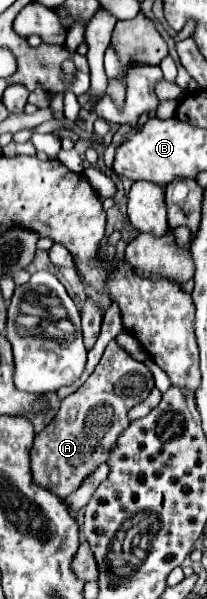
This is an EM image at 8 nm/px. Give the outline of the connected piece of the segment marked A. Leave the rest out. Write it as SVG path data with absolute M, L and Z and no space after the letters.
M110 342L102 354L102 360L90 374L90 378L74 394L70 394L68 398L62 400L62 406L60 406L58 414L54 416L54 420L40 434L36 434L34 446L30 450L34 482L38 486L54 492L60 498L66 498L68 494L72 494L82 484L84 476L92 474L102 462L108 460L108 452L112 452L112 448L116 446L120 432L124 432L124 428L128 428L128 422L130 422L128 410L132 406L136 406L138 402L142 402L150 394L152 388L154 388L154 378L152 378L150 370L142 362L136 362L130 354L126 354L116 342Z

